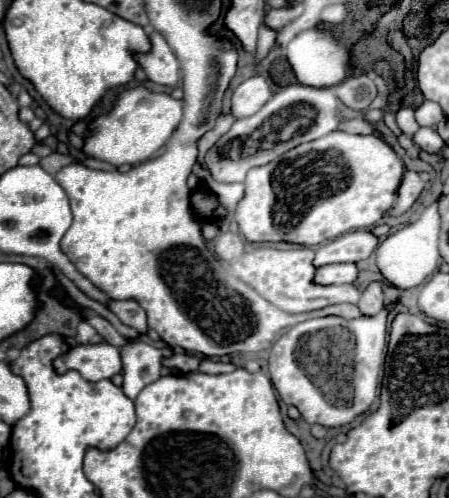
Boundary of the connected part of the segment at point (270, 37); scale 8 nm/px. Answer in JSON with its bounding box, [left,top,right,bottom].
[256,26,276,62]

